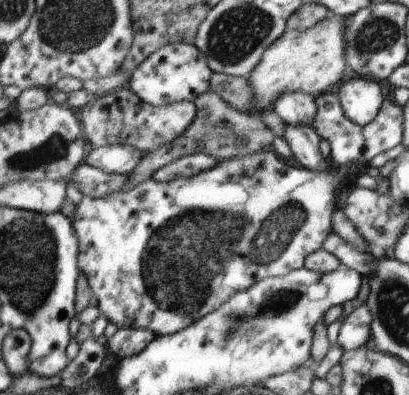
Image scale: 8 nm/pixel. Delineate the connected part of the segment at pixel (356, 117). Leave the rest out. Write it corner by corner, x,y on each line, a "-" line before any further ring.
350,76
345,78
339,88
338,100
345,115
354,124
368,124
374,120
386,97
383,84
370,78

